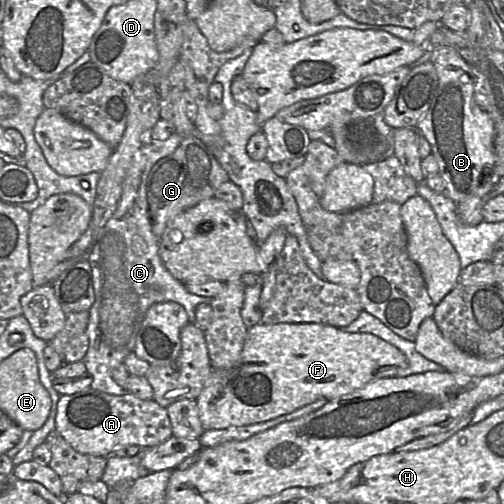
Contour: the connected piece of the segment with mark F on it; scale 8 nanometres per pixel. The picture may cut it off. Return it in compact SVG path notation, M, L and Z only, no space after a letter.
M258 323L247 329L239 361L226 369L212 368L197 400L203 428L224 429L271 420L291 413L319 398L328 401L349 394L382 378L397 377L408 365L406 356L394 345L371 333L346 332L321 323Z

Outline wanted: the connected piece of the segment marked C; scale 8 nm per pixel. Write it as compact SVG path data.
M174 133L169 139L140 146L126 172L115 212L91 240L87 261L92 268L95 301L89 309L90 318L85 332L89 346L82 361L92 376L92 389L118 396L127 393L113 380L112 372L134 351L141 323L152 304L176 302L185 308L188 322L195 323L197 306L209 304L213 298L188 292L185 285L171 275L159 256L158 240L151 227L146 194L149 172L158 160L172 154L182 140L179 134Z

